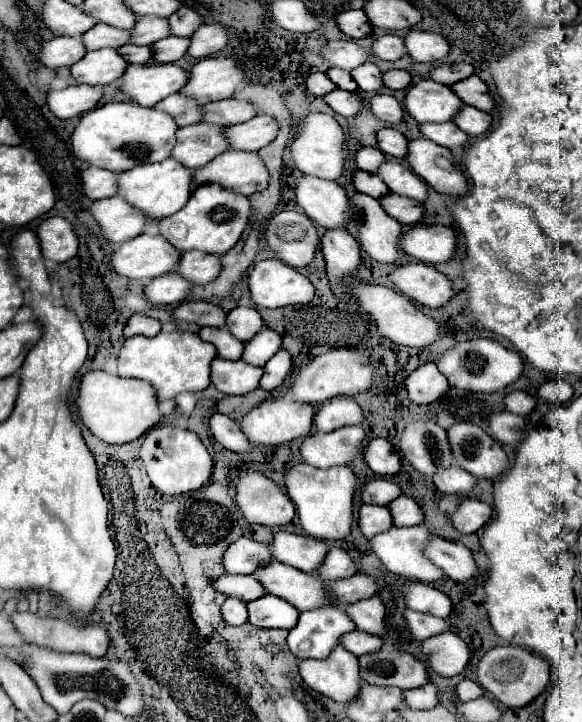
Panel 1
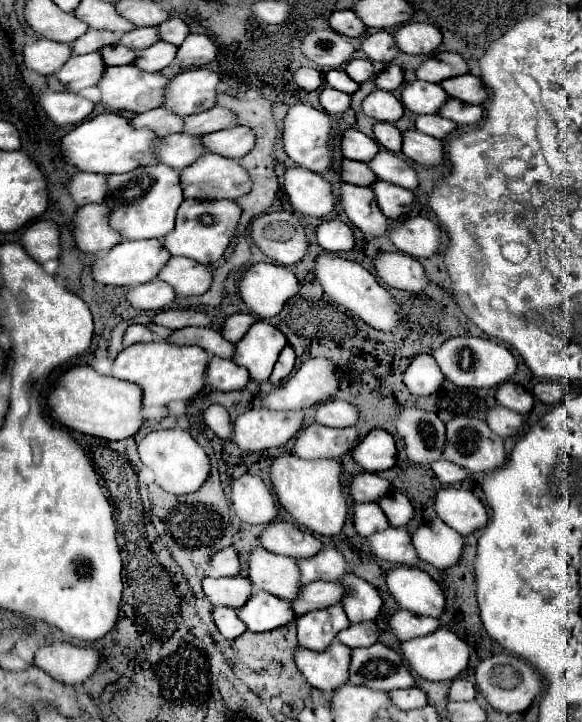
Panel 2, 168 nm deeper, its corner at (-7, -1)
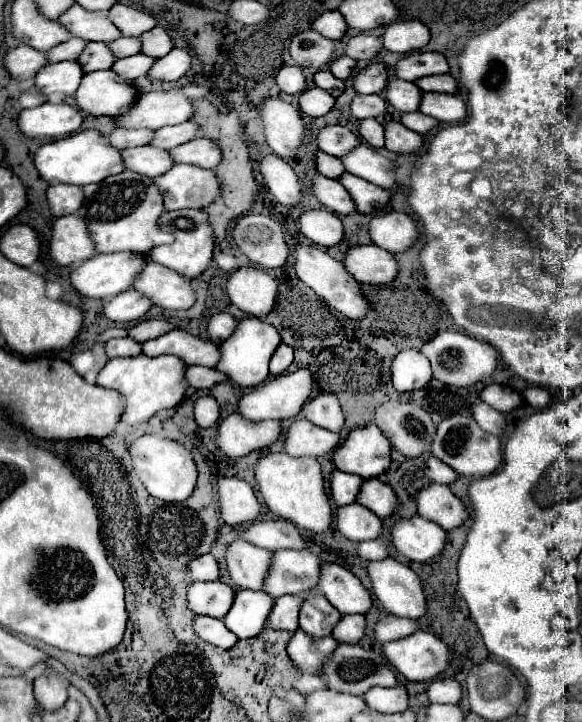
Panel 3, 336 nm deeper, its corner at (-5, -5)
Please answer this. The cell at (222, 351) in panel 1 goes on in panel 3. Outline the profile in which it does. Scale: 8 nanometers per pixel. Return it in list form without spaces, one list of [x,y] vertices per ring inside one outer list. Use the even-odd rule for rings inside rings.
[[[170,330],[164,336],[148,340],[148,342],[142,344],[142,352],[146,356],[174,354],[174,356],[182,358],[188,366],[192,362],[206,362],[202,366],[214,368],[218,364],[218,360],[220,360],[218,346],[214,346],[210,340],[202,340],[198,336],[192,336],[186,330]]]

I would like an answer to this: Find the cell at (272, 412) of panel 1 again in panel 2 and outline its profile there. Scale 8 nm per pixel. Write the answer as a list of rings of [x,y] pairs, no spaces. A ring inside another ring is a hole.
[[[252,408],[234,420],[232,442],[246,450],[258,452],[280,448],[300,432],[304,412],[268,412],[266,408]]]

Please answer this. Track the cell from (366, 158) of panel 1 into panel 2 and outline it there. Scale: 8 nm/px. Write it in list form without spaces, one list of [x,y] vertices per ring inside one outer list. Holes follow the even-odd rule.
[[[350,128],[344,132],[344,138],[340,142],[340,150],[344,154],[344,158],[350,158],[350,160],[360,160],[360,162],[368,162],[372,160],[372,156],[380,150],[378,144],[368,138],[366,134]]]

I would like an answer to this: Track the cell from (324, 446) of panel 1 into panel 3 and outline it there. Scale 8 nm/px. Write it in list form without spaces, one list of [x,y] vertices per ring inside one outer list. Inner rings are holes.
[[[306,418],[290,424],[284,442],[286,454],[294,458],[298,456],[320,458],[324,454],[334,452],[338,446],[340,446],[340,434],[318,428],[316,424],[310,424]]]

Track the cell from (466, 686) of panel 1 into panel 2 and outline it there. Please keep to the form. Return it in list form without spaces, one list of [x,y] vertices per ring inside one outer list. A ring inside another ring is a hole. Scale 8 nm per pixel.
[[[466,678],[452,680],[448,700],[474,700],[474,698],[476,698],[476,688],[472,682],[468,682]]]

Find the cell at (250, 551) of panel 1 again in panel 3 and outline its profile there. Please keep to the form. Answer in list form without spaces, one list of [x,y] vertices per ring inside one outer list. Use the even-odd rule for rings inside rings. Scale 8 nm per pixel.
[[[212,554],[198,556],[190,562],[190,578],[192,580],[218,580],[220,576],[220,566]]]

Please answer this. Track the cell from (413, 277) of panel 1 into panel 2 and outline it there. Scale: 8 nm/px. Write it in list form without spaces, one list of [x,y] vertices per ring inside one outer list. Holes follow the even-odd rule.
[[[378,252],[374,258],[374,276],[392,288],[408,292],[422,292],[428,284],[422,264],[404,252]]]

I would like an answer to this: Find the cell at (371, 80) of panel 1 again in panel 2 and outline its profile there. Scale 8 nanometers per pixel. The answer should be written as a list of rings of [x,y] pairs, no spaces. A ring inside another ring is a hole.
[[[350,60],[344,68],[348,72],[348,76],[354,80],[354,82],[366,82],[374,76],[374,68],[370,64],[370,60]]]

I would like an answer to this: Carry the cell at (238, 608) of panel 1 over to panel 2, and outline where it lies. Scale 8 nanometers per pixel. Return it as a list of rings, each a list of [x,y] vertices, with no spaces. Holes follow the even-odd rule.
[[[214,608],[212,610],[212,620],[218,628],[218,632],[226,638],[226,640],[234,640],[238,638],[242,632],[246,632],[244,622],[236,616],[234,608]]]

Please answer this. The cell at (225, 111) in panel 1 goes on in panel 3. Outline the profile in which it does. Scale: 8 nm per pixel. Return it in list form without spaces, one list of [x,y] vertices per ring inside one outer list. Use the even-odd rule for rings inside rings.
[[[188,120],[188,122],[182,122],[182,124],[174,124],[174,126],[166,126],[166,128],[156,130],[152,146],[166,148],[166,150],[168,148],[176,148],[176,146],[180,146],[184,142],[194,140],[198,134],[200,134],[198,122]]]

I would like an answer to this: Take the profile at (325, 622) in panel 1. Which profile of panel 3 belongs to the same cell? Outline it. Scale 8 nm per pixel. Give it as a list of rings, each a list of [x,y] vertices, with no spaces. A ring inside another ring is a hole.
[[[316,592],[306,598],[306,604],[300,610],[300,628],[312,638],[324,638],[332,634],[338,618],[342,618],[340,612],[330,606],[320,592]]]

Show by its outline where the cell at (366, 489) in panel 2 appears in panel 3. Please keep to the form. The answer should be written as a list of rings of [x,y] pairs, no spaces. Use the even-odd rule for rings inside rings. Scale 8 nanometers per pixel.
[[[334,470],[332,472],[332,484],[330,484],[334,504],[336,506],[346,506],[346,504],[356,502],[360,486],[362,486],[362,478],[360,476]]]

